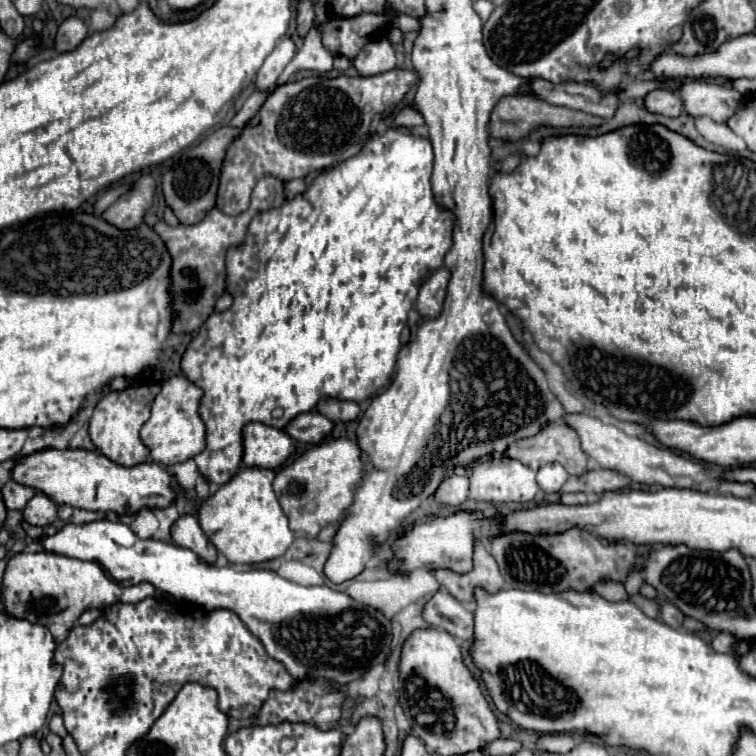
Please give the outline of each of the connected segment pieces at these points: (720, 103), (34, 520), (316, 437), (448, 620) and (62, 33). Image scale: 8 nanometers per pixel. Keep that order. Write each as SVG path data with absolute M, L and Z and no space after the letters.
M684 80L678 94L690 116L708 116L714 122L726 122L744 100L736 90L706 80Z
M36 492L24 508L24 520L34 526L50 526L52 522L56 522L56 518L56 504L42 492Z
M320 412L300 414L284 428L284 432L290 434L290 438L294 438L298 442L308 442L308 444L322 442L324 438L328 438L332 434L332 430L334 430L334 422L326 416L322 416Z
M446 588L438 590L434 598L424 606L424 620L434 626L442 628L448 634L456 636L458 640L474 642L474 612L468 604L462 604Z
M72 16L66 18L56 34L56 52L70 52L82 44L82 40L88 36L88 26L82 18Z

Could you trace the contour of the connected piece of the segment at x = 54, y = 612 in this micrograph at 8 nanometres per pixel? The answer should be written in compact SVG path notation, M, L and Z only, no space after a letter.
M22 552L10 558L4 574L2 592L4 610L10 616L44 624L46 628L50 628L56 642L62 642L68 636L70 628L84 610L110 606L116 602L138 602L146 596L156 596L156 588L148 582L136 586L122 586L110 580L100 564L82 562L54 552Z

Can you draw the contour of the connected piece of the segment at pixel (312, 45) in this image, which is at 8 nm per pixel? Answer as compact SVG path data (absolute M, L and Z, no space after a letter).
M310 30L308 36L304 38L304 44L302 48L298 50L298 54L294 56L294 60L286 66L286 70L282 72L278 84L284 84L288 82L288 78L298 72L298 70L314 70L314 72L330 72L334 66L334 56L322 46L322 40L320 40L320 32L318 30Z

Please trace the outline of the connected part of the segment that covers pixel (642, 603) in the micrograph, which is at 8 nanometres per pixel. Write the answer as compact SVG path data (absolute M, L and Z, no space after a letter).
M640 594L630 596L630 600L632 600L646 616L650 616L650 618L660 618L660 604L658 604L656 600L648 600L648 598L640 596Z

